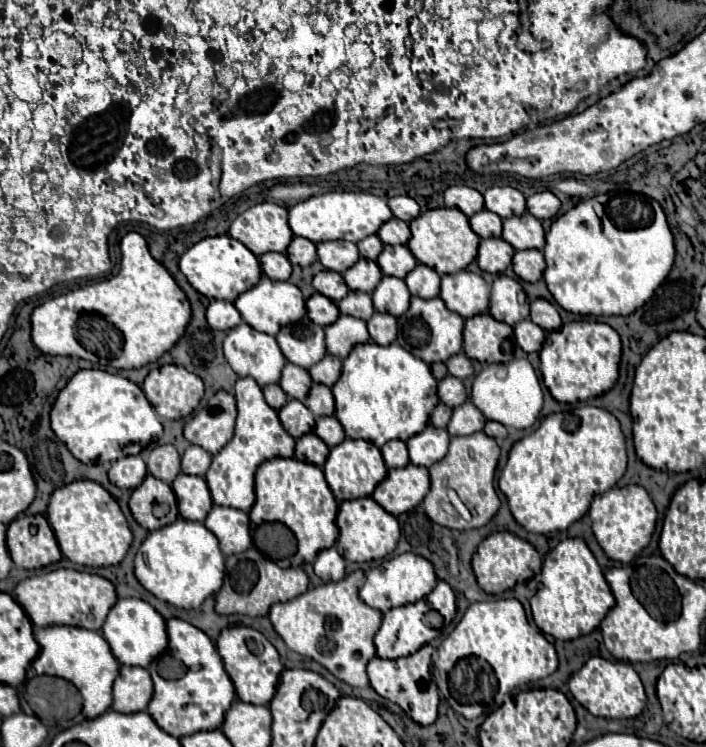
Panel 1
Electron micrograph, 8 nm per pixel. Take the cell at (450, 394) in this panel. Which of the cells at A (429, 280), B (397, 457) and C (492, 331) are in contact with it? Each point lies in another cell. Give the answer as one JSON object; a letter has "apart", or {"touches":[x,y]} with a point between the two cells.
{"A":"apart","B":"apart","C":"apart"}

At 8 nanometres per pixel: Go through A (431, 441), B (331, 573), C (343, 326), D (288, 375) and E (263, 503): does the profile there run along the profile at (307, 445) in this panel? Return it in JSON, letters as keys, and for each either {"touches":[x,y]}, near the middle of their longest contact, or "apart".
{"A":"apart","B":"apart","C":"apart","D":"apart","E":{"touches":[305,461]}}

